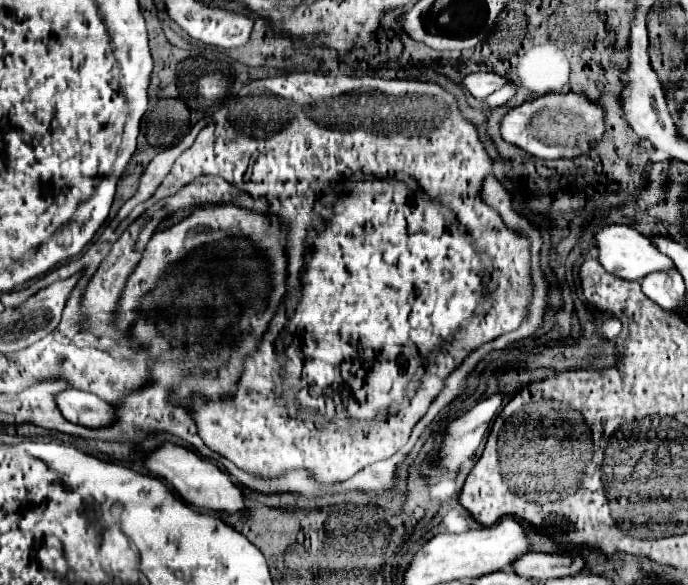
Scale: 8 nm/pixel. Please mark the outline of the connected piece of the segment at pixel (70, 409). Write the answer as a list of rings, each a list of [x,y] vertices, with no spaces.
[[[69,388],[63,394],[59,394],[57,406],[69,422],[89,426],[89,428],[111,426],[117,418],[115,408],[111,404],[107,404],[105,400],[101,400],[89,392],[81,392],[81,390]]]

